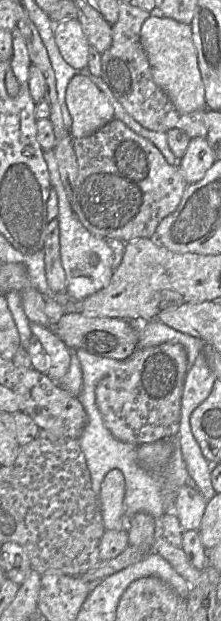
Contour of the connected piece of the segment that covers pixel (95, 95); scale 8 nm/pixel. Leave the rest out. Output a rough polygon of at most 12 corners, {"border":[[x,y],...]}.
{"border":[[86,76],[66,89],[72,139],[114,119],[105,95]]}

